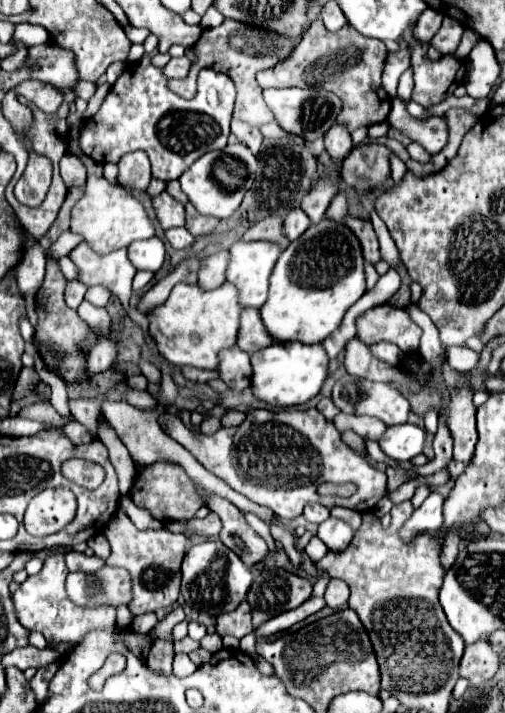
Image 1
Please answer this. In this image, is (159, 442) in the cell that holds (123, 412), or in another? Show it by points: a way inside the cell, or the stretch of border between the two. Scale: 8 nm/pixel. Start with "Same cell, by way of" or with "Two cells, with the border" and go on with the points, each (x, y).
Same cell, by way of (143, 424)

